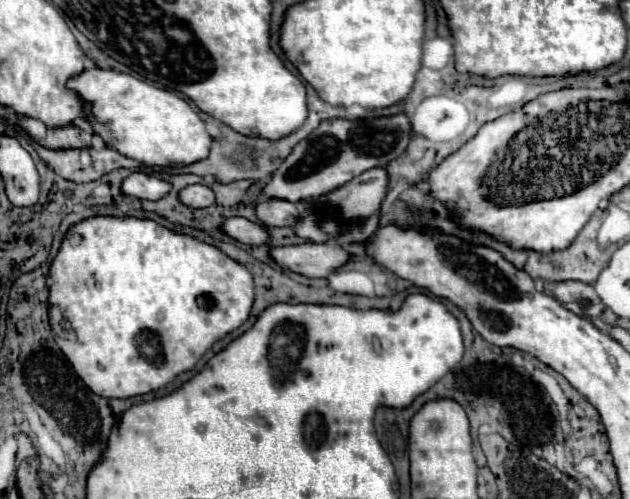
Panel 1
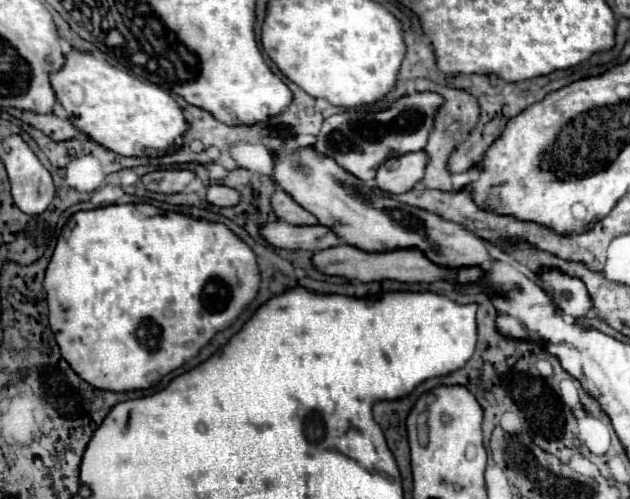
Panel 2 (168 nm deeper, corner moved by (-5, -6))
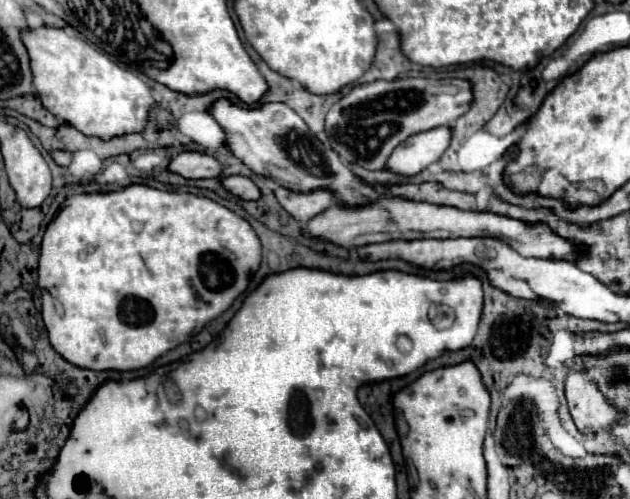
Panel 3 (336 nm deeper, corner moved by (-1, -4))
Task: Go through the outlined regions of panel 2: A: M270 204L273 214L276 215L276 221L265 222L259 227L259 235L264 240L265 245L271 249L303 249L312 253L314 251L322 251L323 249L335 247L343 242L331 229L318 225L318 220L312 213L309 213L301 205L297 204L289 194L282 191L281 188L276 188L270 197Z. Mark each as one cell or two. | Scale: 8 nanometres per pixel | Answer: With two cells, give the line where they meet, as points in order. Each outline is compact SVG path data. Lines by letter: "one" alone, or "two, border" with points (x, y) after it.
A: two, border (276, 220), (283, 220), (295, 225), (317, 224)

